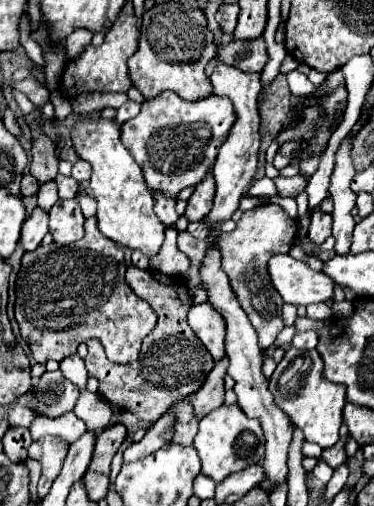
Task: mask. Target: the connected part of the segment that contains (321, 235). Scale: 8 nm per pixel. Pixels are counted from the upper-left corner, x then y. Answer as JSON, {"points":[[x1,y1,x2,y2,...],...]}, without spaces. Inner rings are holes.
{"points":[[315,209,311,213,311,225,309,225,309,237,315,243,323,243,331,235,331,219,329,213,323,213,321,209]]}

